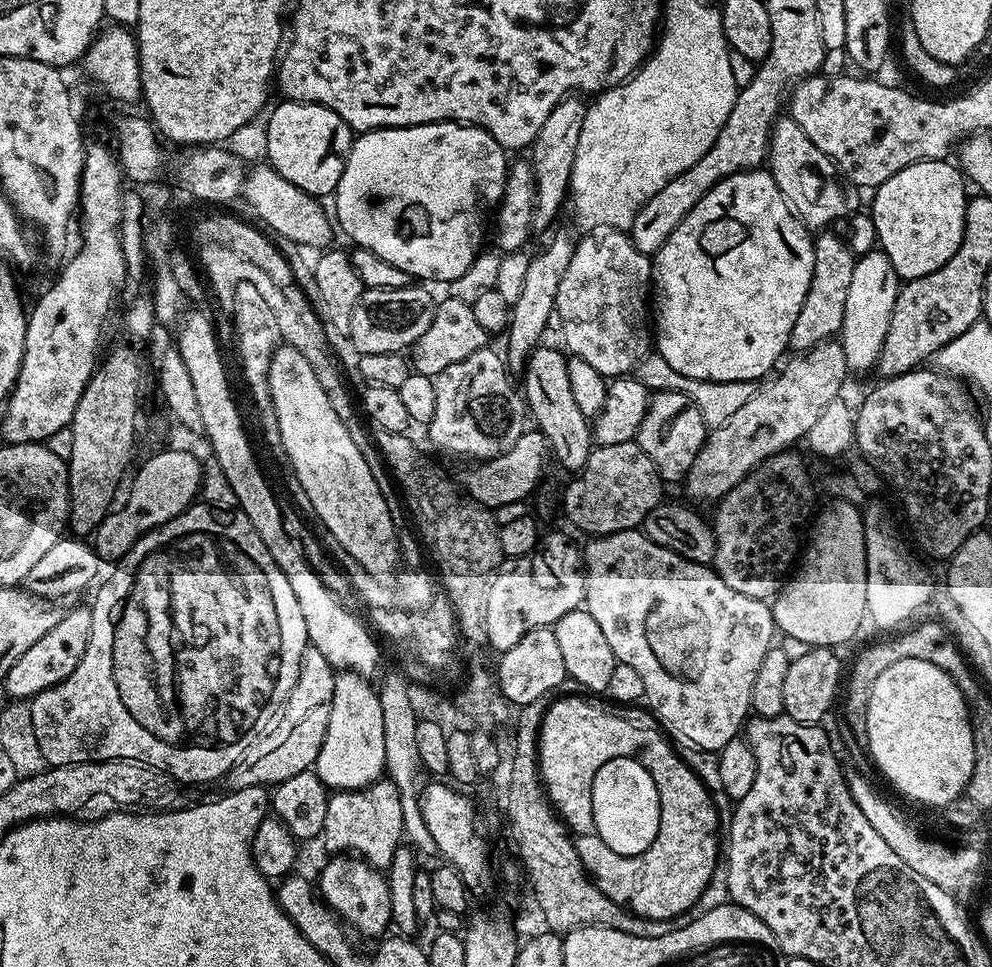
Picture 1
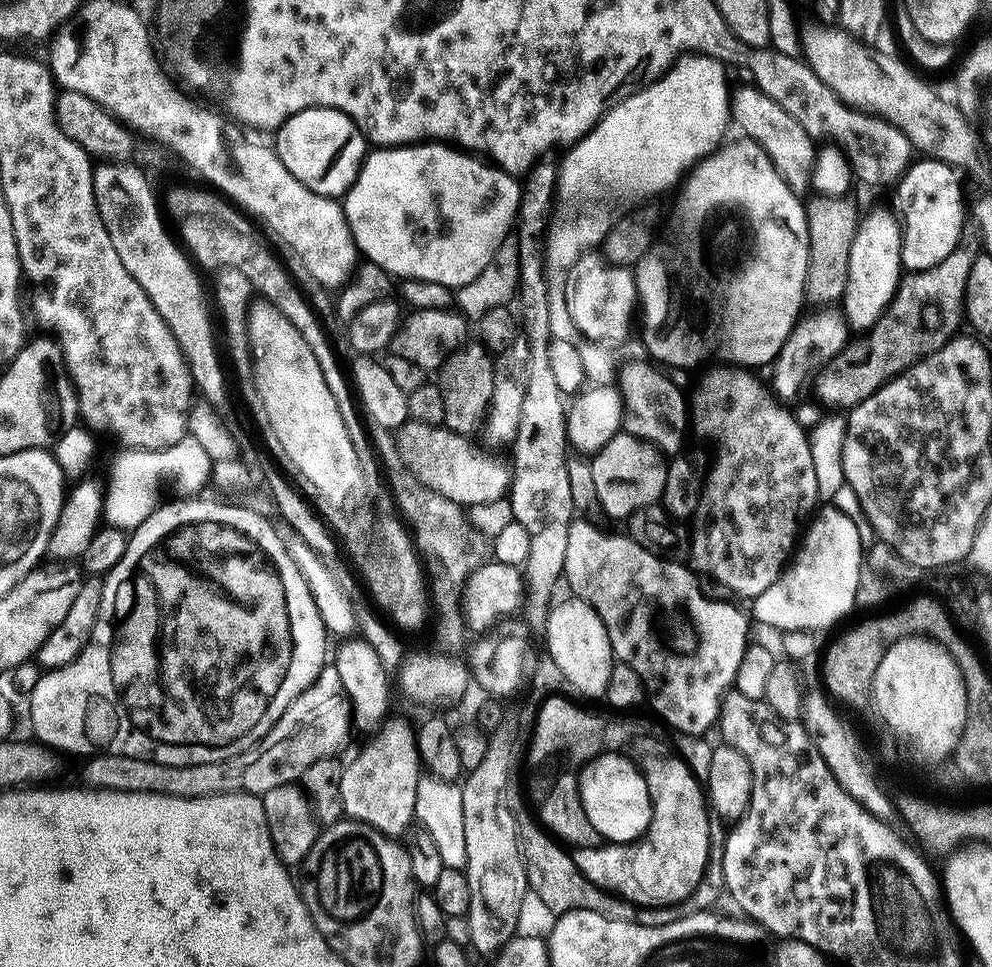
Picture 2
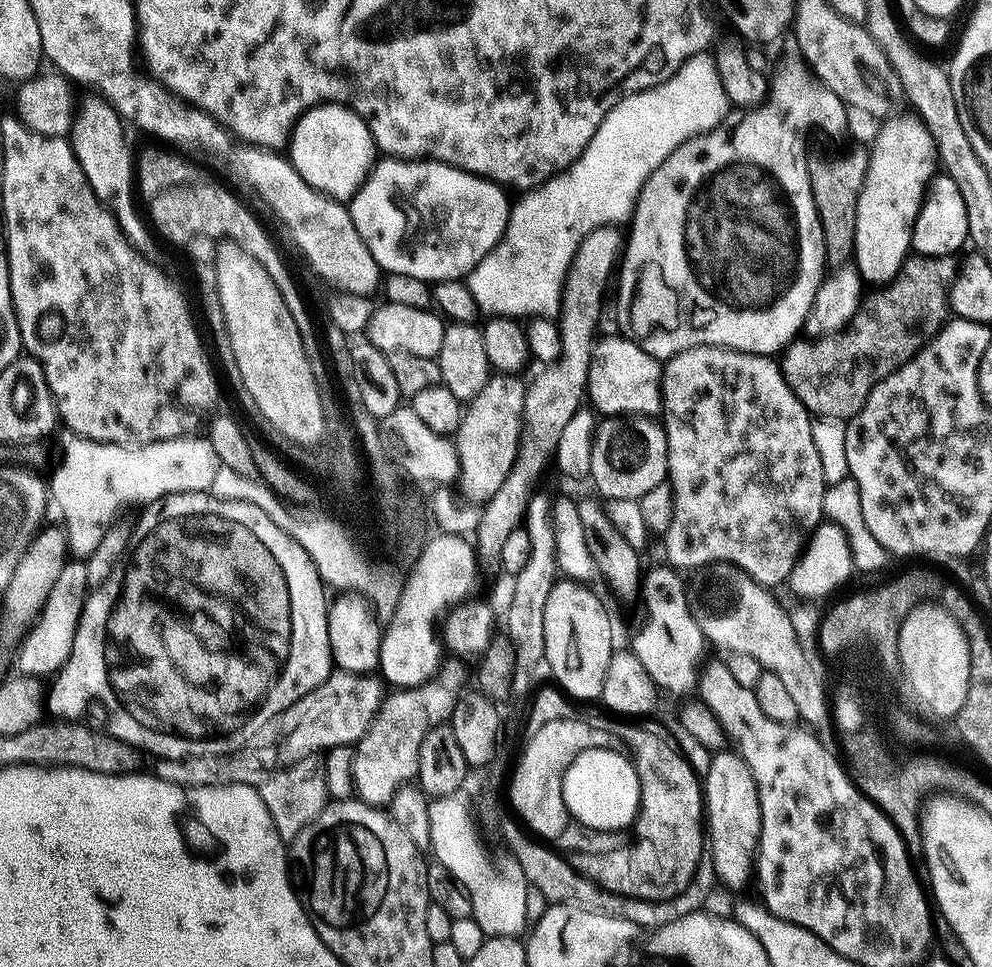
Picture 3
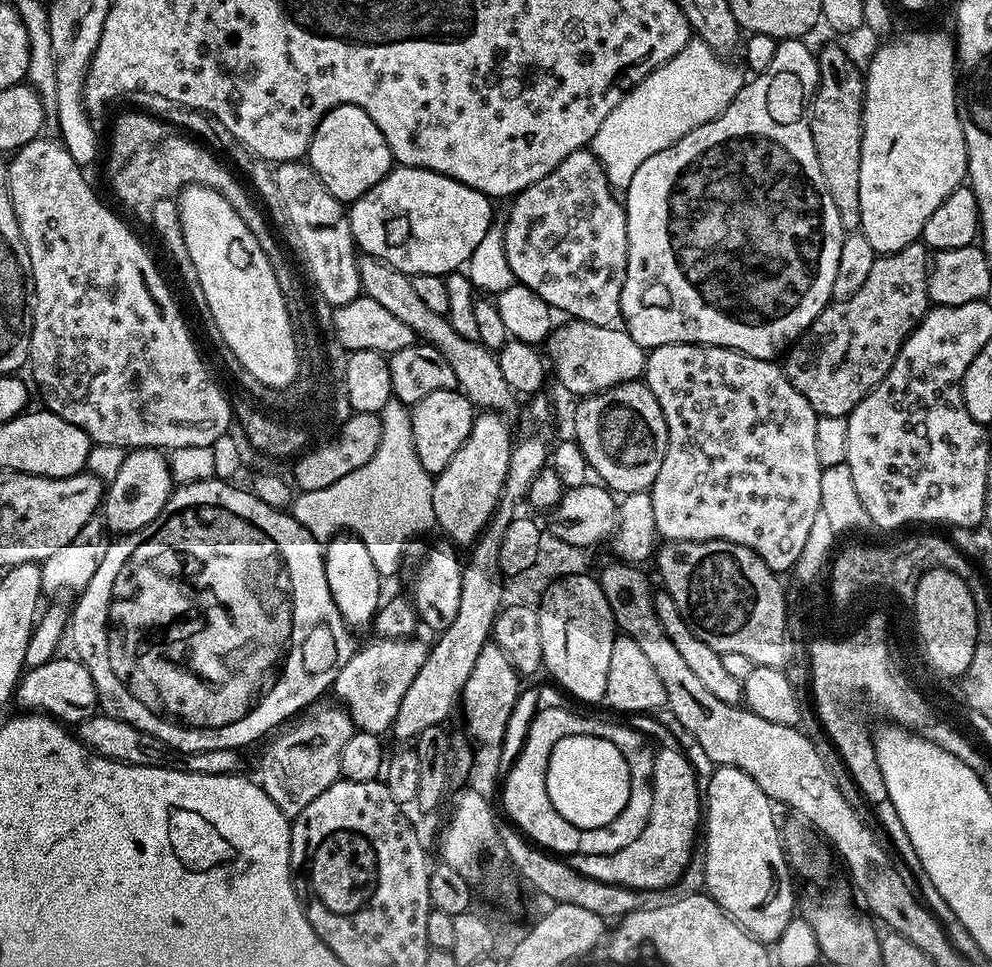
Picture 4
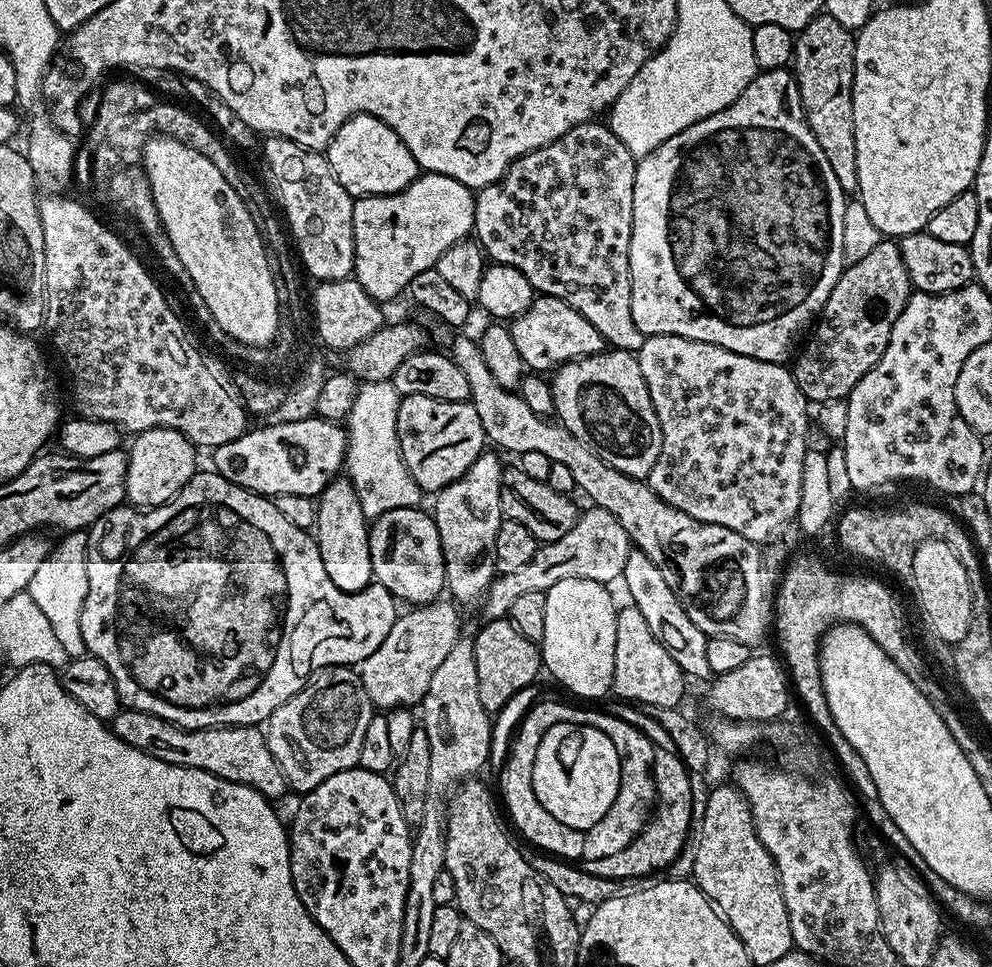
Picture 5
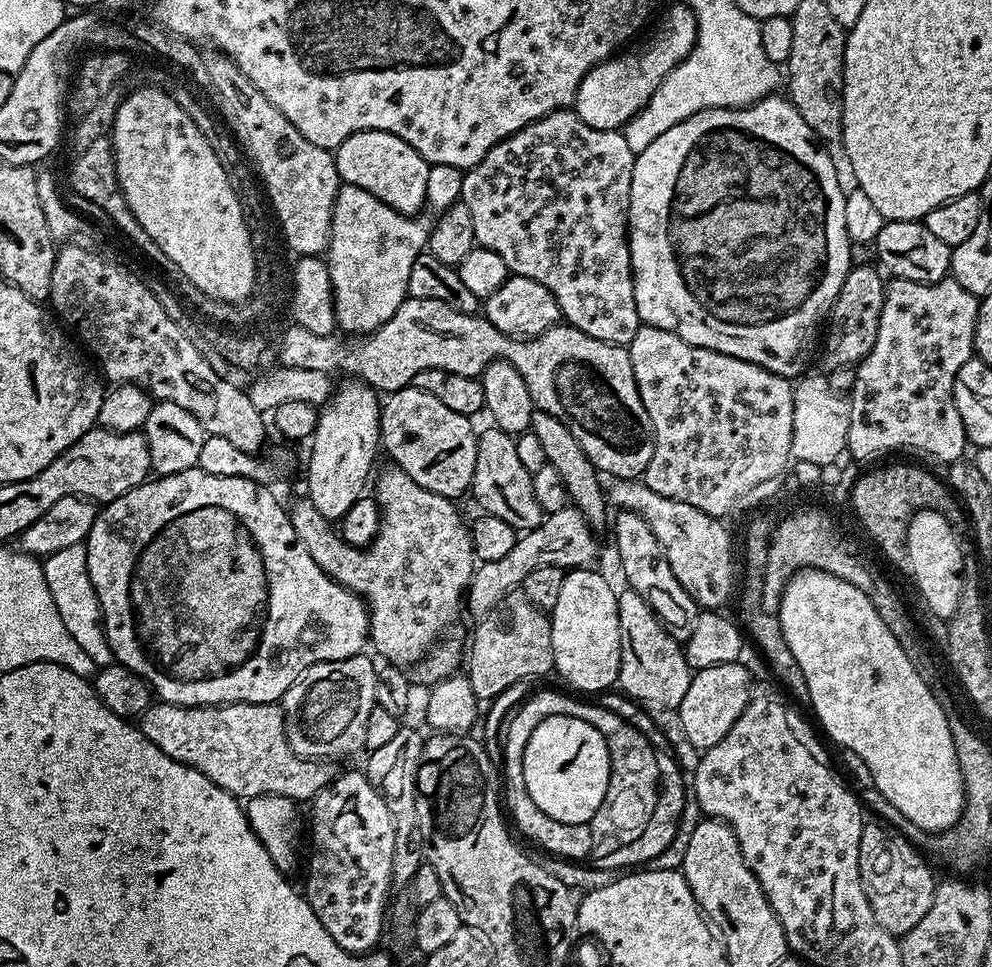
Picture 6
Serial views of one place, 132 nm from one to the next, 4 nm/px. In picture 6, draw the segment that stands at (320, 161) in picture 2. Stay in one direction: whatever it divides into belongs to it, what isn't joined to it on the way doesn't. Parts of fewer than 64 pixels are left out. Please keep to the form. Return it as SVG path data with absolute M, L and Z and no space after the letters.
M356 132L336 147L334 155L343 183L374 194L374 198L406 216L416 216L419 208L425 207L430 191L430 165L402 138L389 132Z

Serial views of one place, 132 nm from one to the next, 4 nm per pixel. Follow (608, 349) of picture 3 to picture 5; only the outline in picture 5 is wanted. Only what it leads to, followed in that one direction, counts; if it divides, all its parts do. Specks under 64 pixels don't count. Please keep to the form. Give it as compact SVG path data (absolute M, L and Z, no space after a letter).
M543 294L537 295L531 306L511 321L510 331L518 354L522 354L525 369L536 374L551 373L570 360L581 360L584 356L598 355L604 352L606 348L606 342L602 338L602 334L598 334L598 330L594 330L594 326L590 326L590 322L586 322L586 318L582 318L582 314L578 314L578 310L574 310L569 304L558 298Z

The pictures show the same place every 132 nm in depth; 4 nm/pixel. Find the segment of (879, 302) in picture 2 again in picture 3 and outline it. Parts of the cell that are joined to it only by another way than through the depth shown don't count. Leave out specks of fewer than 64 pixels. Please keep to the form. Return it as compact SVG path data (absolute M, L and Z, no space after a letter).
M915 115L896 116L885 119L876 136L876 141L870 144L868 158L868 173L864 179L864 189L858 198L858 222L854 242L854 267L860 272L861 281L872 283L872 286L883 286L893 280L898 270L908 259L912 246L912 227L920 206L924 202L924 193L932 182L932 177L938 168L938 155L932 136L923 120Z

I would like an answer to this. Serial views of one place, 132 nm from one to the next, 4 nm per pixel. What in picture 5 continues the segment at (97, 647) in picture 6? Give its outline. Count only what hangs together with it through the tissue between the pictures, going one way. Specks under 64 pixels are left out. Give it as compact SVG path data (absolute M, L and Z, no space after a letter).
M72 530L59 541L48 553L46 562L41 562L34 578L30 578L28 596L34 598L42 614L46 614L54 635L62 645L62 650L70 658L83 656L88 652L86 642L82 638L82 606L86 602L88 593L88 579L86 578L86 562L88 561L88 534L84 530Z

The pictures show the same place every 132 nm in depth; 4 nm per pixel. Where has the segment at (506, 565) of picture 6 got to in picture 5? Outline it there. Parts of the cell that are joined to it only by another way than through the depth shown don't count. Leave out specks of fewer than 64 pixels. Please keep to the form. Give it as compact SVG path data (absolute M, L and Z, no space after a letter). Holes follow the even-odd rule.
M595 506L589 507L589 509L589 512L585 511L576 521L574 530L570 530L570 534L565 534L563 538L558 538L549 544L541 543L537 547L534 558L530 562L526 562L526 566L522 566L522 570L497 575L488 588L488 595L482 605L482 612L485 612L488 620L505 619L510 606L514 606L514 601L521 594L545 593L550 586L554 586L554 582L563 582L566 578L586 578L608 586L611 585L611 580L619 581L623 577L626 558L633 552L634 545L629 540L626 530L622 530L622 522L618 522L618 518L614 518L614 514L610 514L610 510L602 510ZM444 603L416 606L405 616L397 615L382 646L358 666L362 686L377 709L391 710L419 705L423 701L430 678L434 678L434 670L438 670L454 642L458 642L462 635L461 609L455 603Z

